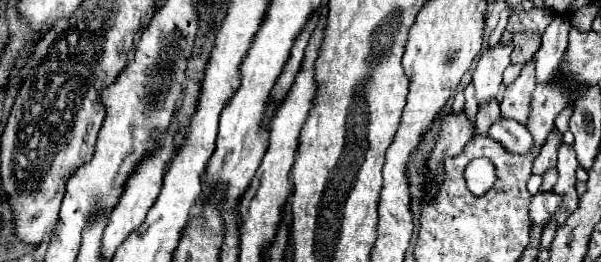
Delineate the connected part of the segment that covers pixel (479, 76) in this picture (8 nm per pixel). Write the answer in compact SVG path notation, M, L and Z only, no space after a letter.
M498 43L494 49L484 51L474 73L472 73L472 85L476 91L478 105L486 105L490 99L494 99L500 91L502 73L510 65L510 45Z

